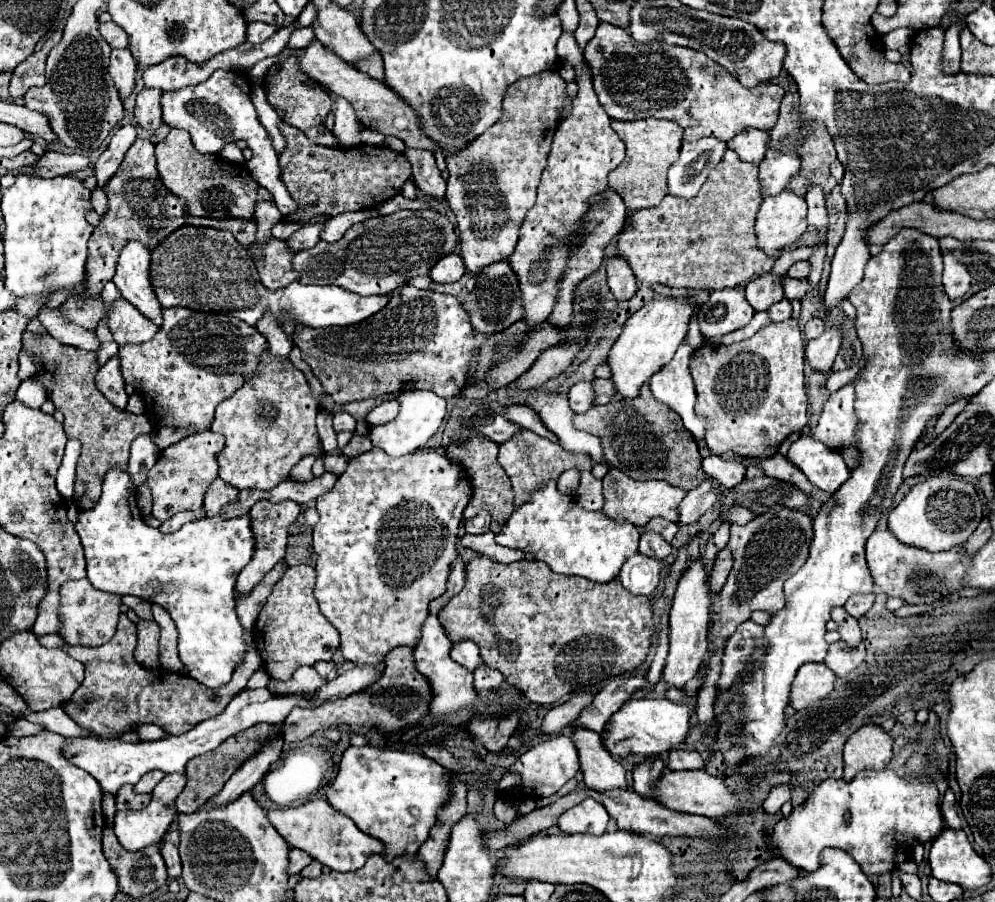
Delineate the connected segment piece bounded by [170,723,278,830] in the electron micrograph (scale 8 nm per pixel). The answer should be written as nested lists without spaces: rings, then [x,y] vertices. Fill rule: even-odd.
[[[258,723],[248,730],[242,730],[236,736],[230,736],[228,740],[224,740],[216,750],[194,756],[188,762],[188,782],[184,786],[184,790],[180,792],[180,796],[176,798],[176,818],[170,824],[170,830],[178,830],[178,816],[180,814],[192,814],[196,812],[212,794],[218,794],[224,786],[224,782],[236,772],[236,766],[240,766],[240,762],[244,762],[246,754],[256,752],[260,748],[260,742],[266,742],[271,736],[278,733],[278,728],[268,723]]]

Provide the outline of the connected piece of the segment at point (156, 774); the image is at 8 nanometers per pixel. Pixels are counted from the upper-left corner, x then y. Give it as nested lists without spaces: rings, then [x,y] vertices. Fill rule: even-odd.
[[[152,770],[152,772],[148,772],[148,774],[144,774],[144,776],[140,778],[140,782],[134,786],[134,790],[136,790],[138,794],[150,794],[150,792],[154,790],[154,786],[156,786],[162,778],[164,778],[164,772]]]

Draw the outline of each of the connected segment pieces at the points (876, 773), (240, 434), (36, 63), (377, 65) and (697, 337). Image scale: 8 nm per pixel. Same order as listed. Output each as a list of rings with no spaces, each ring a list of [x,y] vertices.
[[[916,752],[902,766],[902,772],[890,768],[862,770],[852,782],[828,778],[790,816],[780,818],[770,846],[806,872],[822,866],[824,848],[840,848],[860,864],[866,876],[892,874],[894,868],[912,858],[918,844],[934,840],[944,828],[938,808],[940,794],[936,784],[922,772],[926,768],[928,758]]]
[[[266,354],[260,362],[260,374],[248,382],[248,386],[242,386],[232,398],[226,398],[216,408],[216,418],[212,424],[214,432],[220,432],[226,438],[226,448],[218,456],[220,464],[220,478],[228,482],[230,486],[236,486],[238,490],[244,488],[258,488],[258,490],[272,490],[276,484],[280,484],[284,478],[288,478],[290,468],[298,464],[308,454],[322,454],[320,436],[316,432],[316,412],[318,402],[310,392],[310,386],[300,370],[296,370],[290,362],[272,362],[272,354]]]
[[[56,32],[50,40],[42,44],[40,50],[32,52],[24,62],[16,66],[10,78],[10,94],[26,94],[28,88],[32,86],[44,86],[44,62],[48,58],[48,52],[52,46],[62,38],[62,32]]]
[[[376,54],[376,58],[372,58],[372,62],[364,62],[364,66],[356,66],[358,70],[366,72],[368,76],[384,82],[384,68],[382,68],[382,56]]]
[[[692,300],[692,302],[696,304],[696,312],[694,312],[694,316],[692,316],[692,322],[690,322],[690,328],[688,328],[688,336],[686,336],[686,343],[690,344],[692,348],[698,348],[698,346],[702,346],[702,342],[704,339],[697,322],[697,313],[700,309],[701,304],[699,302],[696,302],[696,300]]]

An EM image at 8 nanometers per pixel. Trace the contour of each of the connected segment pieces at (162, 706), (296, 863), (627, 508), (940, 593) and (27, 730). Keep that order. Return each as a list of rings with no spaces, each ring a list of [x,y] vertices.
[[[120,614],[118,630],[116,630],[116,644],[102,644],[98,648],[92,646],[70,646],[70,656],[74,660],[80,660],[86,668],[86,678],[82,682],[82,692],[74,692],[72,700],[66,706],[66,712],[84,728],[90,728],[100,738],[116,738],[120,730],[134,728],[138,722],[156,724],[168,734],[182,734],[184,730],[190,730],[202,720],[208,720],[232,700],[234,694],[238,694],[242,688],[246,688],[248,678],[262,666],[262,658],[250,642],[248,654],[244,662],[240,664],[240,670],[232,676],[232,680],[216,690],[210,690],[206,686],[200,686],[196,680],[168,672],[168,670],[150,670],[140,666],[134,660],[134,650],[137,645],[136,624],[126,616]]]
[[[292,848],[292,850],[290,850],[290,866],[288,866],[290,874],[300,874],[300,870],[302,870],[304,866],[308,866],[312,860],[314,860],[314,858],[312,858],[308,852],[298,850],[298,848]]]
[[[610,468],[610,472],[604,476],[604,498],[606,498],[604,514],[608,514],[610,518],[628,520],[634,526],[646,526],[654,516],[662,516],[662,518],[668,518],[672,522],[678,522],[678,518],[680,518],[678,506],[680,506],[684,496],[686,496],[686,490],[672,486],[664,480],[638,482],[616,468]]]
[[[876,530],[866,542],[866,562],[874,584],[888,596],[904,598],[908,604],[932,602],[938,598],[952,596],[952,592],[964,588],[964,574],[970,566],[970,556],[964,556],[962,548],[928,554],[926,550],[916,550],[914,546],[904,546],[894,538],[890,530]]]
[[[18,718],[14,722],[14,726],[8,728],[8,734],[14,734],[14,736],[28,736],[28,734],[36,734],[36,732],[40,732],[40,726],[32,724],[32,722],[24,720],[24,718]]]

